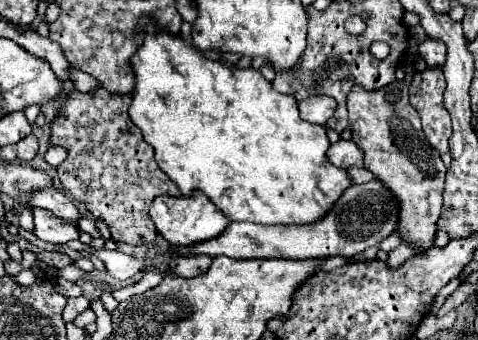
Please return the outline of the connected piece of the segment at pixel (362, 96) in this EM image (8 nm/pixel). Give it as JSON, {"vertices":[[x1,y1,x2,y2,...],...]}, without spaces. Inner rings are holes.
{"vertices":[[394,81,388,87,376,89,376,91,366,91,360,85,354,85,352,91,348,93,348,121,350,129,354,133,354,141,364,149,364,167,370,169,376,179,386,183,398,195,398,201,402,203,400,211,400,221,398,221,398,231,408,243,418,243,424,249,432,247,434,233,436,233,436,221,440,215,442,207,442,189,444,189,444,175,446,167,440,159,440,153,430,147,416,109,408,101,408,83,404,81]]}

